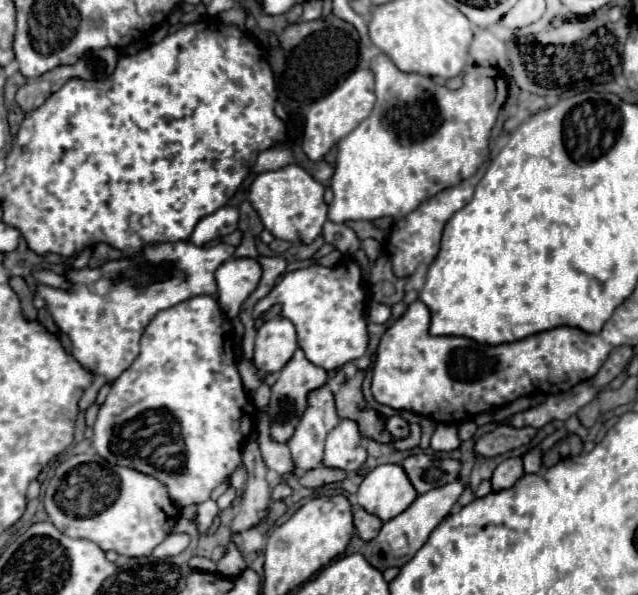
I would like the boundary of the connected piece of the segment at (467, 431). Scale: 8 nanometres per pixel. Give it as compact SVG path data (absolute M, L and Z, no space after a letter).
M465 420L459 424L459 438L461 440L471 440L477 432L477 424L473 420Z

